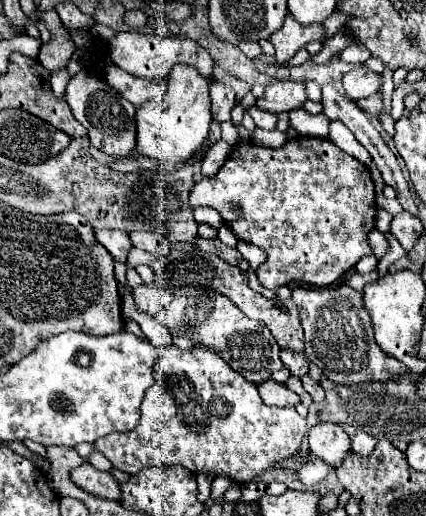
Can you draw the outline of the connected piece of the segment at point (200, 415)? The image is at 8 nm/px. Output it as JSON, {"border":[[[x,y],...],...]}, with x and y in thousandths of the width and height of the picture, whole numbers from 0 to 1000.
{"border":[[[397,671],[378,678],[373,698],[364,702],[364,744],[336,771],[331,814],[317,833],[298,841],[251,841],[223,857],[223,868],[265,899],[265,907],[298,919],[322,919],[345,903],[420,899],[453,919],[477,915],[495,922],[542,922],[556,934],[589,934],[608,919],[641,915],[641,899],[683,888],[702,872],[716,837],[721,822],[711,806],[702,806],[688,791],[622,787],[608,771],[603,748],[552,721],[505,682]]]}

